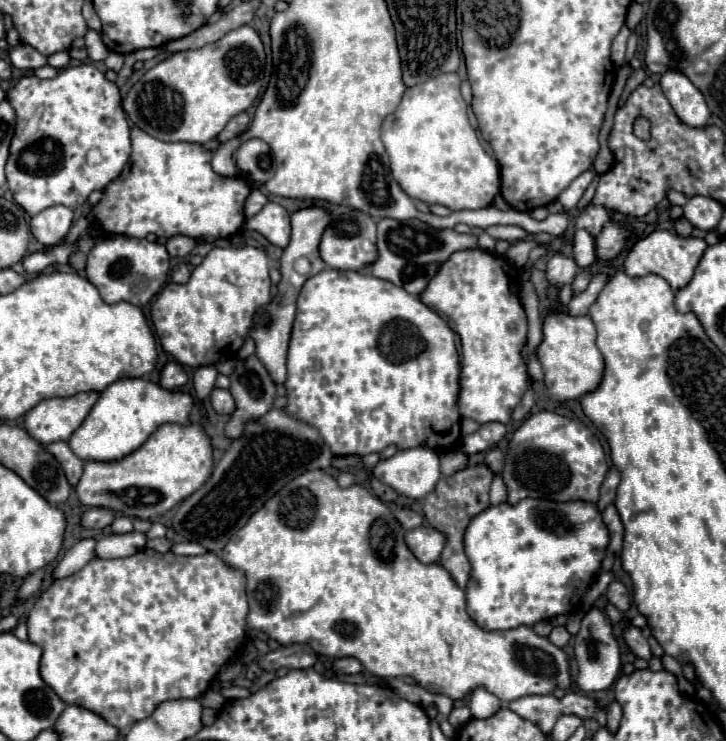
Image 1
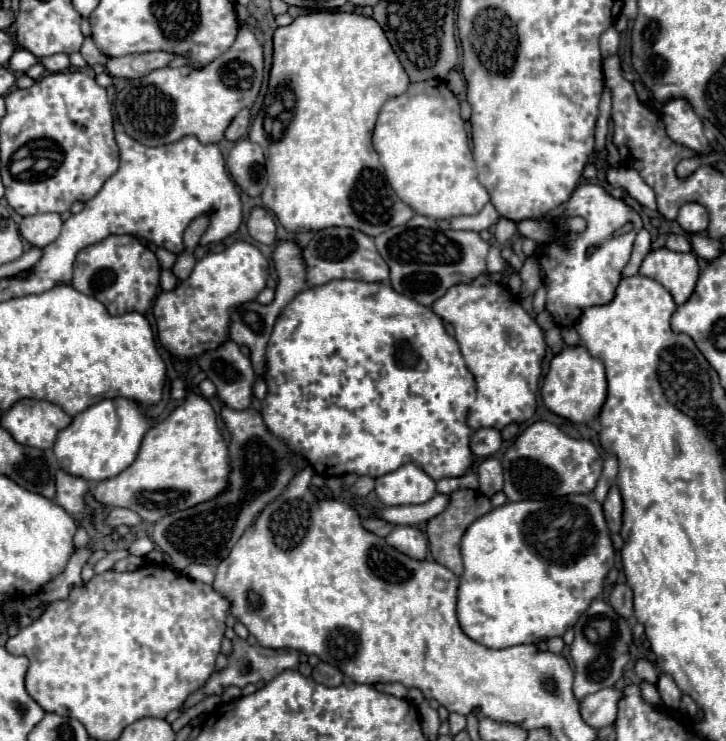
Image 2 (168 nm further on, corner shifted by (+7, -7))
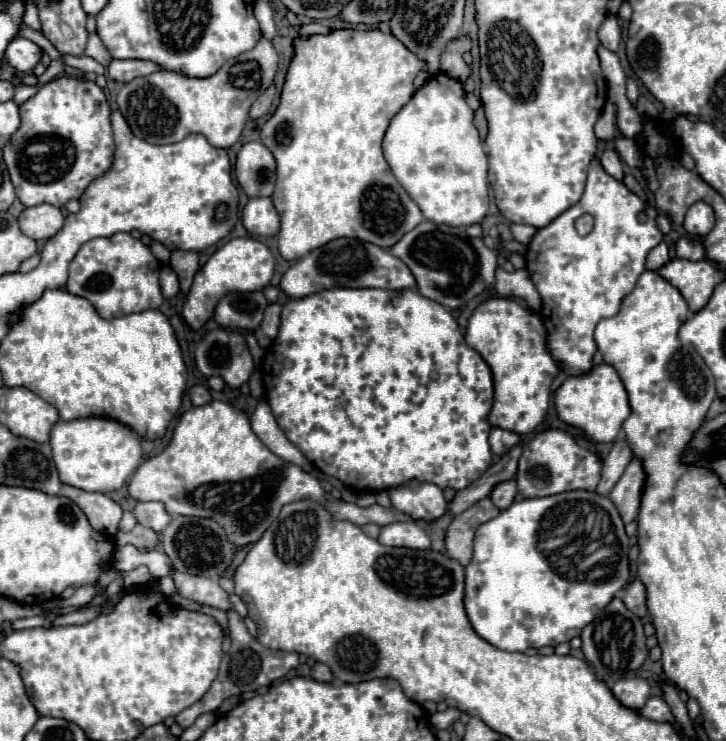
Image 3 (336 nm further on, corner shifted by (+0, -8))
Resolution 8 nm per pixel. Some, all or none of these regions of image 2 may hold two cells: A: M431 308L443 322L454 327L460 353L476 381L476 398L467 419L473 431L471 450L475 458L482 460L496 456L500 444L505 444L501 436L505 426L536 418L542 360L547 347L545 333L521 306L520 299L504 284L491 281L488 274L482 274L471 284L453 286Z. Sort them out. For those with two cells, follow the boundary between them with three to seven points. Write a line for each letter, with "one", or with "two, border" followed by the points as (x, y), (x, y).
A: two, border (473, 431), (484, 426), (495, 427), (500, 431)

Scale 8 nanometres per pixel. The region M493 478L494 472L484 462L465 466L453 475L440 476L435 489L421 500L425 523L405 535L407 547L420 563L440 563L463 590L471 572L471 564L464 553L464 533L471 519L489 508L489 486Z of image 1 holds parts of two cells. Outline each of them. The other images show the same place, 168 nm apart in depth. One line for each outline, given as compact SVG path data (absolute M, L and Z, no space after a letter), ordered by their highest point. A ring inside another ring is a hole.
M484 462L465 466L453 475L440 476L435 489L421 500L425 523L435 527L446 537L445 547L438 563L451 574L455 584L463 590L466 590L471 572L471 564L464 553L464 533L471 519L489 508L489 486L493 478L494 472Z
M428 523L406 532L405 540L411 553L424 564L439 562L446 543L445 535Z

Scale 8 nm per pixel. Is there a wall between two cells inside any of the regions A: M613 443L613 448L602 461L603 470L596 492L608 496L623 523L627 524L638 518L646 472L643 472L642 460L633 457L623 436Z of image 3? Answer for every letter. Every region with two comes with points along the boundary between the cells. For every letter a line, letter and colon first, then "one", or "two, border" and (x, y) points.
A: two, border (634, 458), (626, 465), (622, 474), (610, 489), (608, 496)

